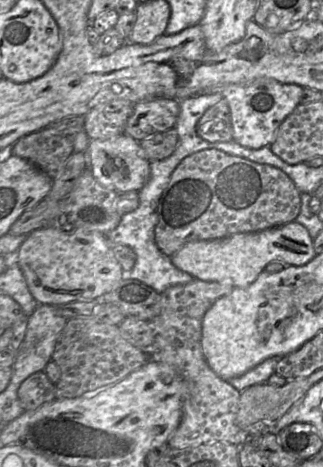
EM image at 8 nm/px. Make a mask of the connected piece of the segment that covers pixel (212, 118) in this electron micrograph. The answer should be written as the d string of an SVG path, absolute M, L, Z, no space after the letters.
M222 99L206 110L196 125L197 135L207 142L233 141L233 128L227 101Z

